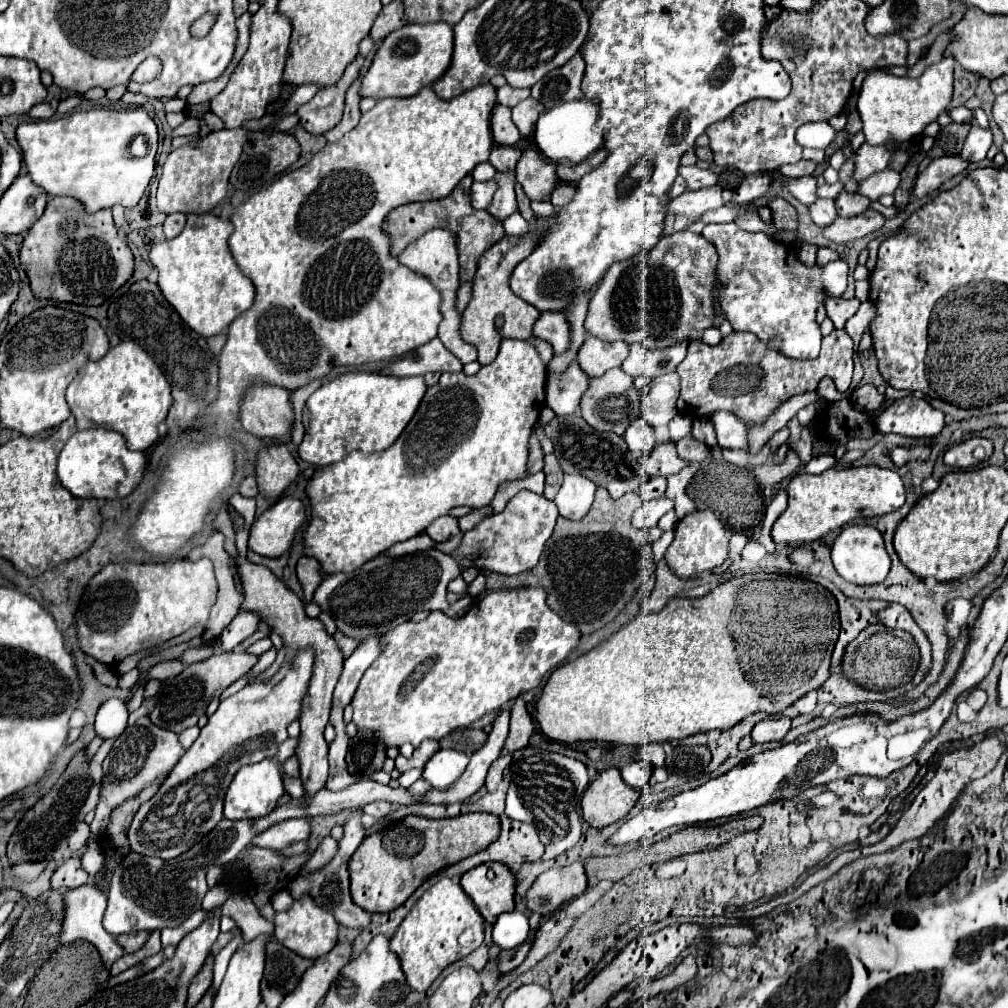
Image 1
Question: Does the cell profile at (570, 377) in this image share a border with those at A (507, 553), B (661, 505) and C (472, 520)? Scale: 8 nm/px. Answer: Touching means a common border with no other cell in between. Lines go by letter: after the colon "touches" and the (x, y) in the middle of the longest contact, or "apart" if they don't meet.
A: apart
B: apart
C: apart

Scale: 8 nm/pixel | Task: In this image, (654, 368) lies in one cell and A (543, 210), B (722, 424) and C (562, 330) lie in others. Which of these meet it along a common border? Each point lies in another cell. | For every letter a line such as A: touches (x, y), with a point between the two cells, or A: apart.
A: apart
B: apart
C: apart

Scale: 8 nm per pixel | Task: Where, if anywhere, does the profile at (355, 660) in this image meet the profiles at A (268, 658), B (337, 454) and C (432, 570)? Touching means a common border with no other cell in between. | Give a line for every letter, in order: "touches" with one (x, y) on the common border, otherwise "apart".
A: apart
B: apart
C: touches (370, 638)

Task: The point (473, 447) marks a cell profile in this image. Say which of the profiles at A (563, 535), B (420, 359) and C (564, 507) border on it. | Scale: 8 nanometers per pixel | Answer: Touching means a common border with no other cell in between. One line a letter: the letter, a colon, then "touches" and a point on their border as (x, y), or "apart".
A: apart
B: touches (451, 372)
C: apart

